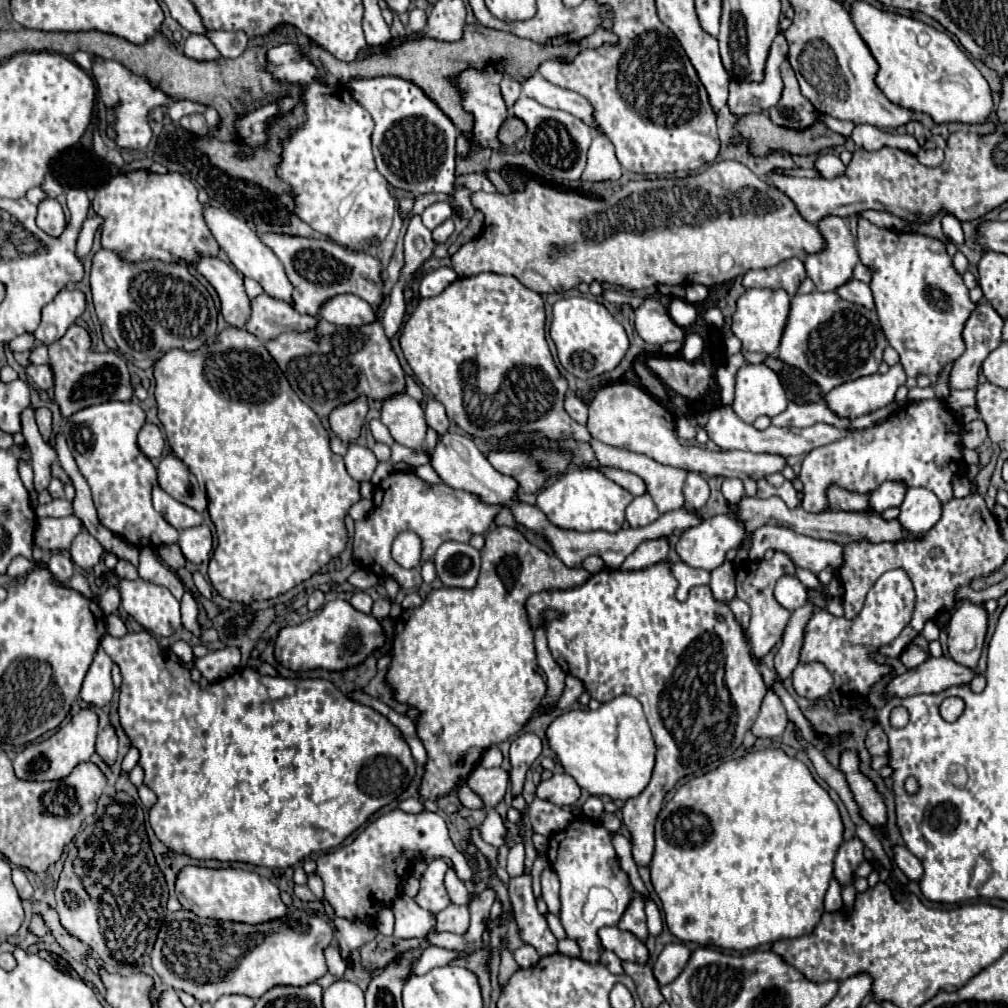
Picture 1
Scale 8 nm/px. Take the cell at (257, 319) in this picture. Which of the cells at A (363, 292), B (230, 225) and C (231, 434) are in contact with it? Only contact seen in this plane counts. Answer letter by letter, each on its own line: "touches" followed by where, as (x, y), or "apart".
A: touches (303, 313)
B: touches (278, 299)
C: touches (253, 335)

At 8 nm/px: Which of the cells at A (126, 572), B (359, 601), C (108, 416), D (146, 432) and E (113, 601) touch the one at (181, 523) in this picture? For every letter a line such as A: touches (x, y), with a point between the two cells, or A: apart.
A: apart
B: apart
C: touches (160, 512)
D: apart
E: apart

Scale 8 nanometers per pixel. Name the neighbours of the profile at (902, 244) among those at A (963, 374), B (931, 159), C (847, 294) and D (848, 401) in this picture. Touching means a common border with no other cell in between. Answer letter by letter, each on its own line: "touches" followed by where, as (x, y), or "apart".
A: touches (962, 334)
B: apart
C: touches (872, 297)
D: touches (903, 369)

